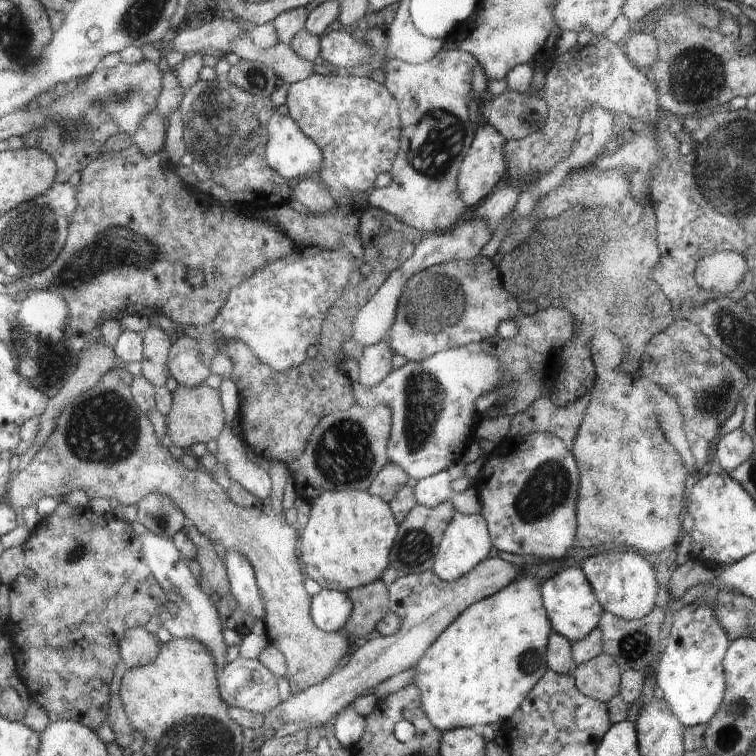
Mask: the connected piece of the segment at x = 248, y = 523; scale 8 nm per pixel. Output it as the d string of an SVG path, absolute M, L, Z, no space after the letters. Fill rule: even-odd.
M122 365L112 369L92 390L80 395L80 398L68 406L59 418L56 432L46 440L45 447L38 453L35 461L25 470L18 471L11 485L8 502L19 510L38 506L44 496L53 496L61 500L80 491L85 491L90 498L116 498L121 504L139 505L150 493L164 493L175 498L185 510L188 523L192 523L202 535L211 541L216 540L224 548L244 553L252 563L261 598L265 604L265 629L268 644L275 646L285 656L291 694L301 693L312 684L327 680L334 670L340 670L342 658L348 654L348 640L339 632L325 631L315 625L310 618L310 596L304 590L302 566L296 558L296 529L286 524L282 494L289 477L288 464L273 460L269 461L271 478L270 504L253 507L241 507L229 499L228 491L222 488L208 470L203 468L186 468L178 455L165 444L160 443L156 428L148 413L137 403L133 395L135 376L126 371Z

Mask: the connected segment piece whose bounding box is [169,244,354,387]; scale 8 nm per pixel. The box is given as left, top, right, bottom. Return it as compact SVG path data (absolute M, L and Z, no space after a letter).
M294 244L293 251L275 261L265 264L253 275L246 277L228 296L221 312L201 329L200 338L191 339L185 334L175 337L170 355L170 368L180 385L187 387L206 386L210 378L214 378L210 365L216 355L226 354L224 343L240 341L249 346L253 353L272 367L275 371L284 372L308 360L309 355L319 344L324 329L326 316L335 302L341 298L348 285L350 272L354 268L354 257L344 246L342 249L321 249L314 246L298 247Z

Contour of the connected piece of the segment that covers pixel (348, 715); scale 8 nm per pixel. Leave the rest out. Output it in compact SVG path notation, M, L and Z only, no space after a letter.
M352 707L338 714L337 720L329 727L327 733L337 746L346 749L356 745L365 734L366 718Z

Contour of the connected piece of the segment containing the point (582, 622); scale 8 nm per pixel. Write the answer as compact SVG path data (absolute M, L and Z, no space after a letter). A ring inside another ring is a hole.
M568 567L558 572L542 584L542 596L550 622L557 633L570 643L581 641L600 625L604 608L599 602L585 571L581 568Z

